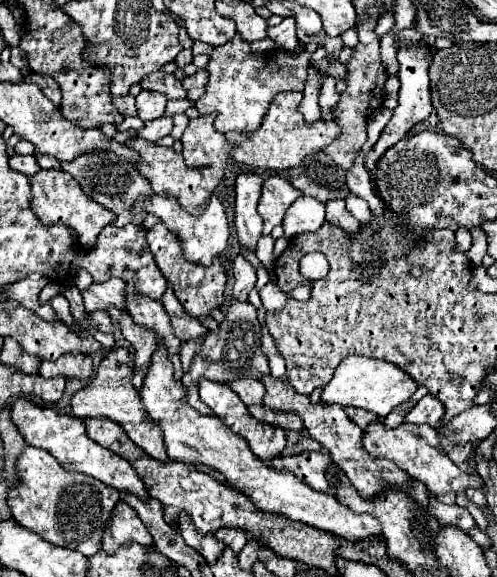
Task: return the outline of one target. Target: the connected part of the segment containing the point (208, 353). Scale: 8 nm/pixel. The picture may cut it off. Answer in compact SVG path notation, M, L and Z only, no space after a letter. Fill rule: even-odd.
M233 298L225 320L219 324L219 328L209 330L197 344L181 344L181 364L183 364L183 384L189 388L189 404L203 412L203 414L213 414L207 410L207 406L199 400L197 394L197 380L207 378L207 380L217 380L217 382L231 382L235 376L245 378L257 374L267 374L269 372L269 362L267 356L261 350L261 326L257 320L257 310L251 302L241 302Z

